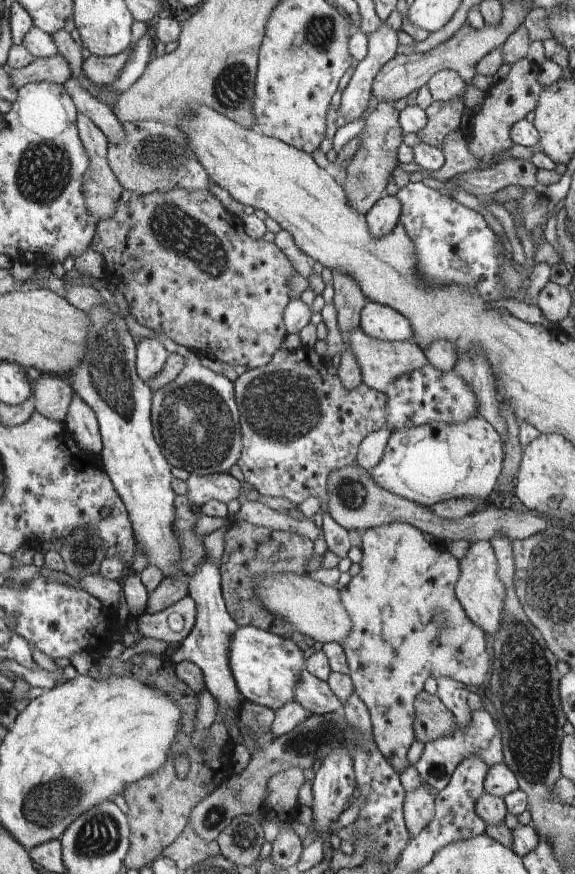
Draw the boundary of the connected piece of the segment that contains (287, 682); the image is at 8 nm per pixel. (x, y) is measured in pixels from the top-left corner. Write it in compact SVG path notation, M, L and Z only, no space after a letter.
M255 626L240 627L231 636L230 665L236 684L246 701L262 705L274 712L294 701L295 688L304 668L304 650L282 634Z

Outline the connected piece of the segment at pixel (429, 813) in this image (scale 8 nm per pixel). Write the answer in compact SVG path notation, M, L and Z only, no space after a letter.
M426 784L408 791L407 800L403 804L403 813L407 817L408 828L413 836L417 836L434 818L435 792Z

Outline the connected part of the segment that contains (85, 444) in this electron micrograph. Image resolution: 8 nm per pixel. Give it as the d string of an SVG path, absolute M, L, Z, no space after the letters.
M78 395L71 398L65 423L68 425L72 436L78 441L80 448L90 454L100 454L103 442L99 431L99 424L92 408Z

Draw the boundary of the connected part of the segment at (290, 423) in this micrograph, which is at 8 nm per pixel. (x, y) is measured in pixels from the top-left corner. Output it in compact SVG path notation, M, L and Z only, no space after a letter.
M300 346L295 351L280 348L275 352L274 358L264 367L247 369L235 382L236 400L240 400L239 406L239 423L242 430L242 441L244 447L244 460L240 460L240 470L244 474L244 478L249 482L262 496L282 496L294 502L294 504L303 503L304 500L316 497L322 500L325 507L329 498L327 494L327 482L330 479L331 472L347 466L356 467L357 454L360 443L371 432L380 430L387 424L387 395L376 389L370 388L363 382L357 387L349 389L340 380L336 372L332 372L332 368L328 368L330 360L326 356L320 356L320 352L316 352L315 347Z

